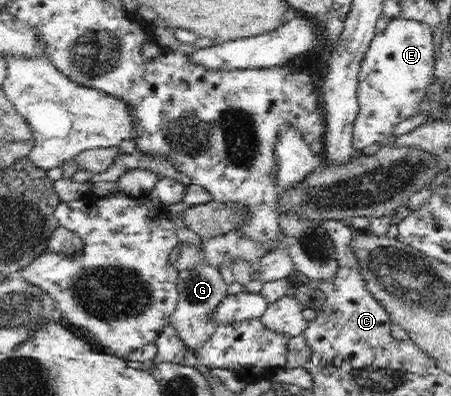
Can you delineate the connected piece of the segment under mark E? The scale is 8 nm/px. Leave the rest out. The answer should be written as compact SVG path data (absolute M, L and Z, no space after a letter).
M402 16L400 18L391 20L388 25L386 25L386 29L382 31L382 33L375 35L372 43L368 46L368 49L364 52L364 57L360 62L360 73L358 78L359 84L359 112L354 120L353 125L353 147L356 153L360 153L362 149L372 145L372 143L382 143L387 144L392 140L392 132L394 127L400 123L400 121L404 119L408 119L415 115L415 111L418 106L418 99L422 97L422 93L424 93L424 89L426 89L426 85L428 85L429 77L433 75L433 63L434 61L434 35L432 31L435 29L432 25L428 25L428 23L422 23L422 21L412 21L412 19L404 19Z

